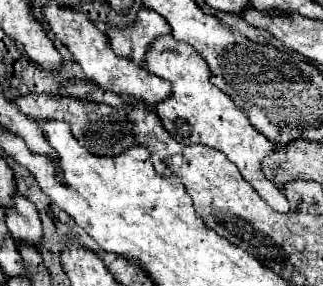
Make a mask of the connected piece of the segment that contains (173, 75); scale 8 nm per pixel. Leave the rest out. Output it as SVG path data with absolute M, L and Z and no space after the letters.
M165 34L157 38L155 44L149 44L149 52L145 54L143 64L151 74L169 80L173 86L173 96L155 106L163 126L181 144L207 144L223 152L271 208L275 208L277 212L287 212L289 204L285 196L261 172L261 160L273 152L273 142L269 142L261 132L257 132L251 126L247 114L241 112L225 92L221 92L209 82L211 72L205 60L193 48L189 48L189 44L181 44L171 34Z

